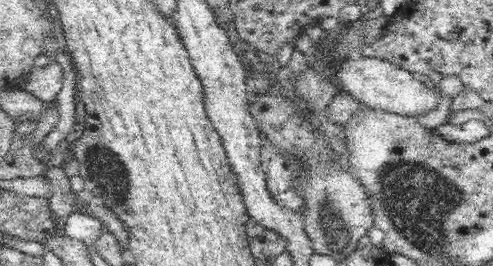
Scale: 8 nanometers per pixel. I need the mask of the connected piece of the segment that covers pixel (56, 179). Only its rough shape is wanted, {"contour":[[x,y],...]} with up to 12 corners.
{"contour":[[51,167],[48,195],[52,216],[78,213],[78,194],[70,188],[64,168]]}

